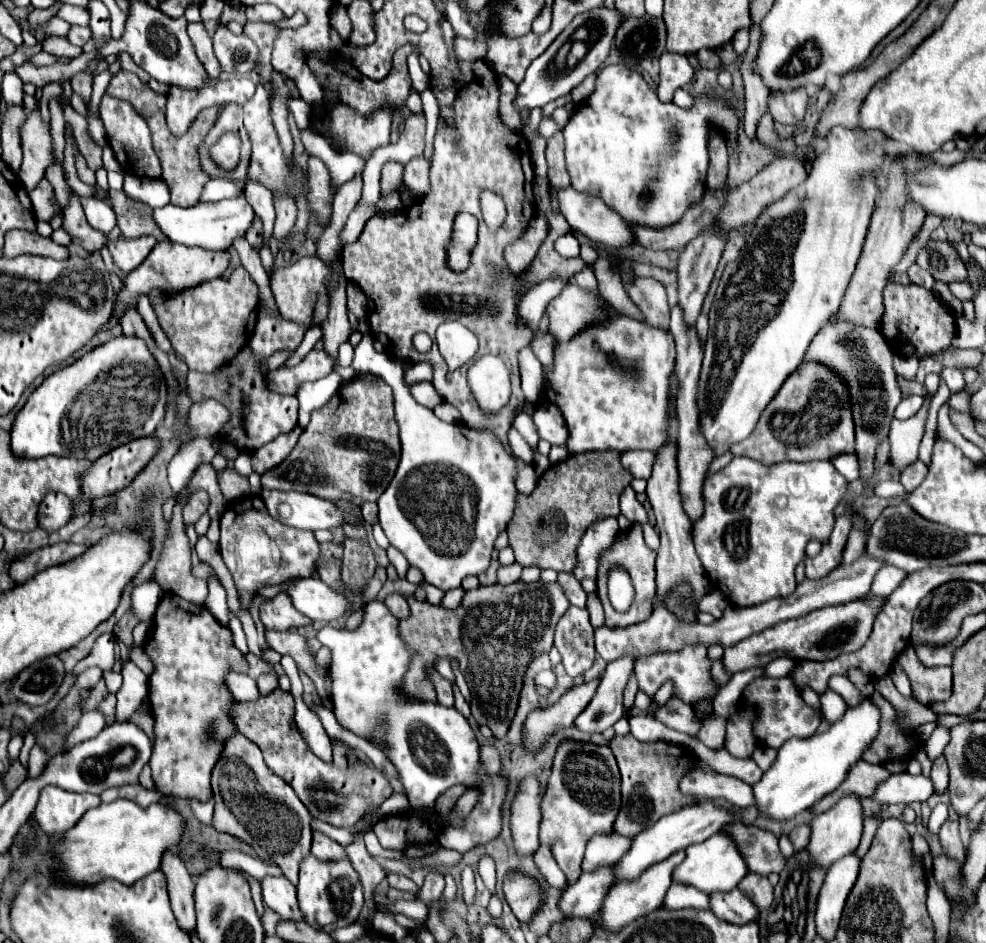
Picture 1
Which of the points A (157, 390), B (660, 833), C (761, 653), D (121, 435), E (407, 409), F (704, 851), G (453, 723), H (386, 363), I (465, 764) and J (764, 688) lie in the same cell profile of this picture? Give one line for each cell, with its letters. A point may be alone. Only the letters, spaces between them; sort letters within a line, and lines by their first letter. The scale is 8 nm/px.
A D
B
C
E H
F
G I
J

